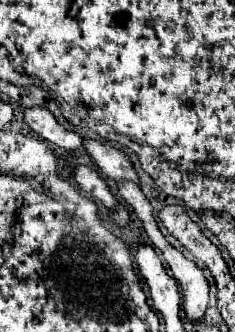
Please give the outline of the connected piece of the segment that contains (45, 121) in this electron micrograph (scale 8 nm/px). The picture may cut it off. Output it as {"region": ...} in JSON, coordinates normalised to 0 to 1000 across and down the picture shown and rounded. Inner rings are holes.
{"region":[[[166,319],[115,325],[106,367],[149,404],[166,404],[183,422],[200,422],[226,440],[260,440],[277,452],[345,446],[345,410],[302,392],[277,392],[200,325],[166,325]]]}

